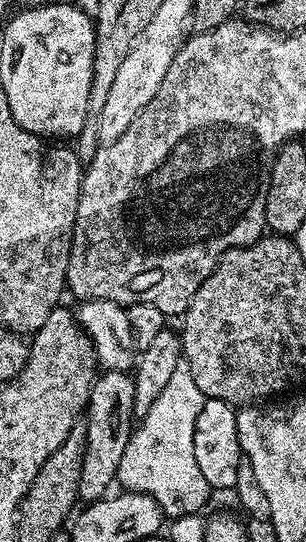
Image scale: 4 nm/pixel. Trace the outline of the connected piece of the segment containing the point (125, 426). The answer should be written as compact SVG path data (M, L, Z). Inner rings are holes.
M105 371L98 374L97 381L93 385L93 392L89 394L89 406L87 408L89 427L87 426L85 461L83 463L83 473L81 474L81 499L86 504L95 503L100 499L106 498L110 494L109 486L118 482L119 465L123 461L123 453L127 453L127 445L129 440L133 438L135 430L133 414L136 413L137 406L139 406L137 384L126 372Z

